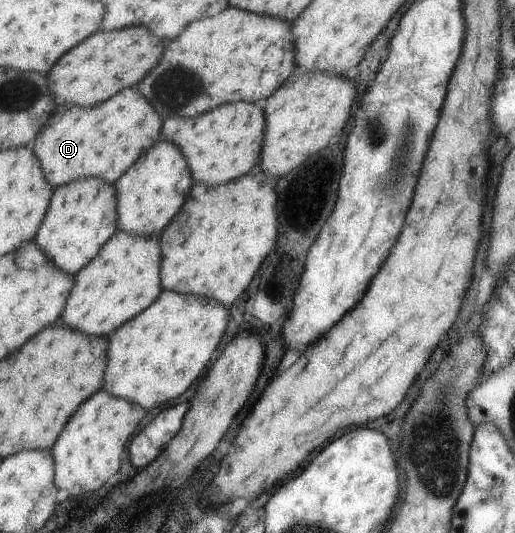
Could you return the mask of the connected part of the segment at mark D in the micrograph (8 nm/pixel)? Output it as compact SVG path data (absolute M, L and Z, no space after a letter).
M135 89L115 93L91 107L59 105L35 137L33 153L41 163L43 175L51 187L63 185L77 177L97 177L115 183L149 146L157 141L161 117Z

